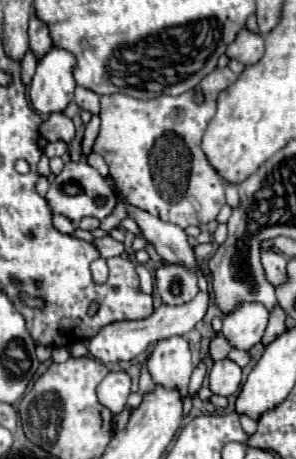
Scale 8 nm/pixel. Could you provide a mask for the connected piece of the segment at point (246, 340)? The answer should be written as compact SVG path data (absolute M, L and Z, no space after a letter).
M257 301L241 303L233 313L223 317L221 333L237 349L249 351L255 343L261 341L267 327L267 319L269 319L269 311L265 305Z

